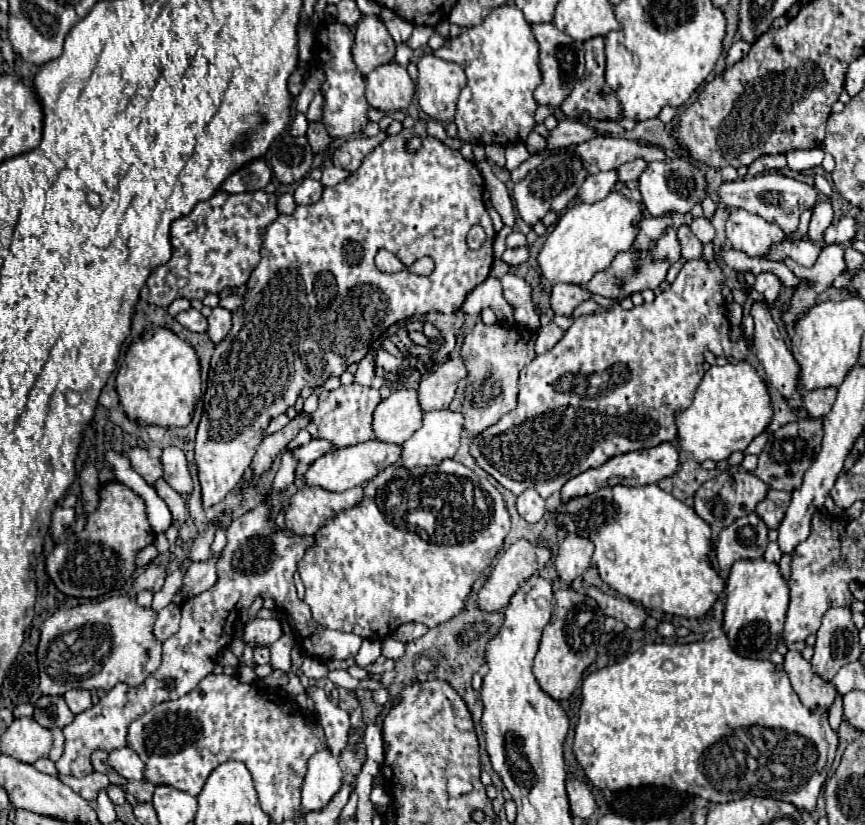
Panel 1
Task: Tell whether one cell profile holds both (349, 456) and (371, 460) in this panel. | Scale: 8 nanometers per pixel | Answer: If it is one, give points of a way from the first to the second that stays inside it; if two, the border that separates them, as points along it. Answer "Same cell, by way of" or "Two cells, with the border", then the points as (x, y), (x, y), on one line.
Same cell, by way of (360, 460)

